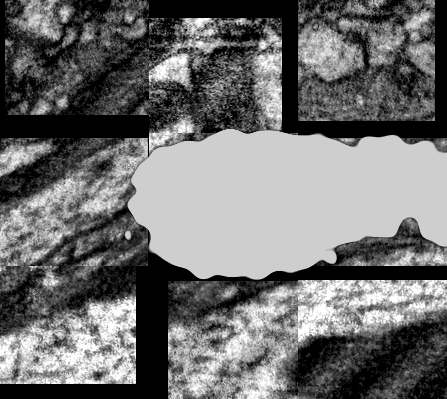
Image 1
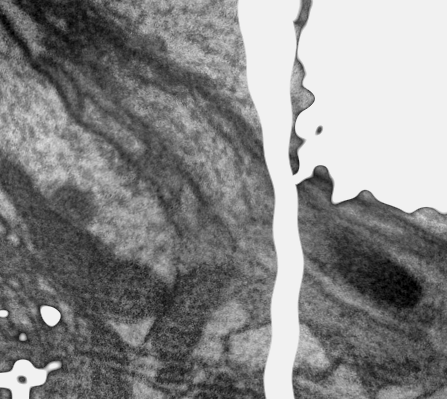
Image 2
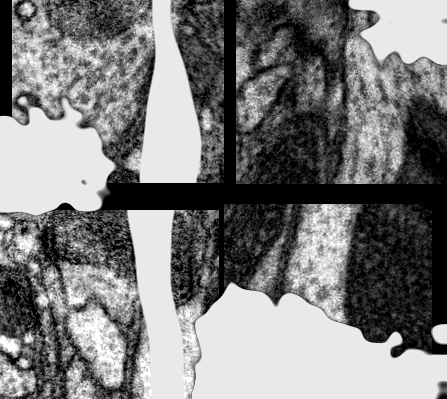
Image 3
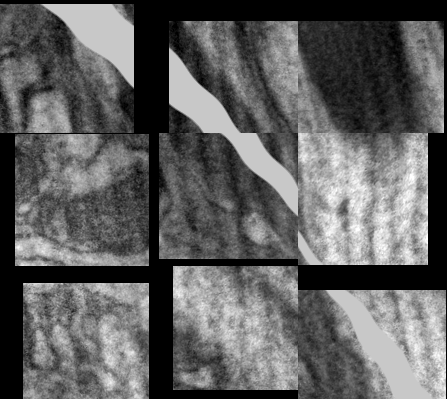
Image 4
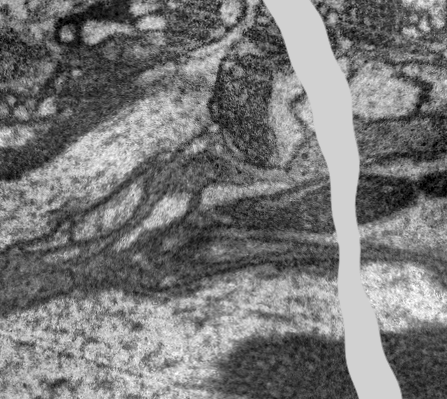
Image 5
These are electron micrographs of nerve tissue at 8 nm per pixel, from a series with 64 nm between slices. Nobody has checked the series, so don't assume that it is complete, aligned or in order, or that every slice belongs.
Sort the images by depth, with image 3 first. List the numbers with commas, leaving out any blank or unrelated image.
3, 4, 5, 1, 2

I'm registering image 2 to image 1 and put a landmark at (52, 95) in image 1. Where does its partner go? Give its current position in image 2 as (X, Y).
(3, 240)

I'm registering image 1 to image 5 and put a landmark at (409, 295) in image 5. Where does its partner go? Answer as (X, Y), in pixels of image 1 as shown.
(394, 288)

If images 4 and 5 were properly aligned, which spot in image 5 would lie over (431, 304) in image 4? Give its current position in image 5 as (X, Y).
(56, 366)

